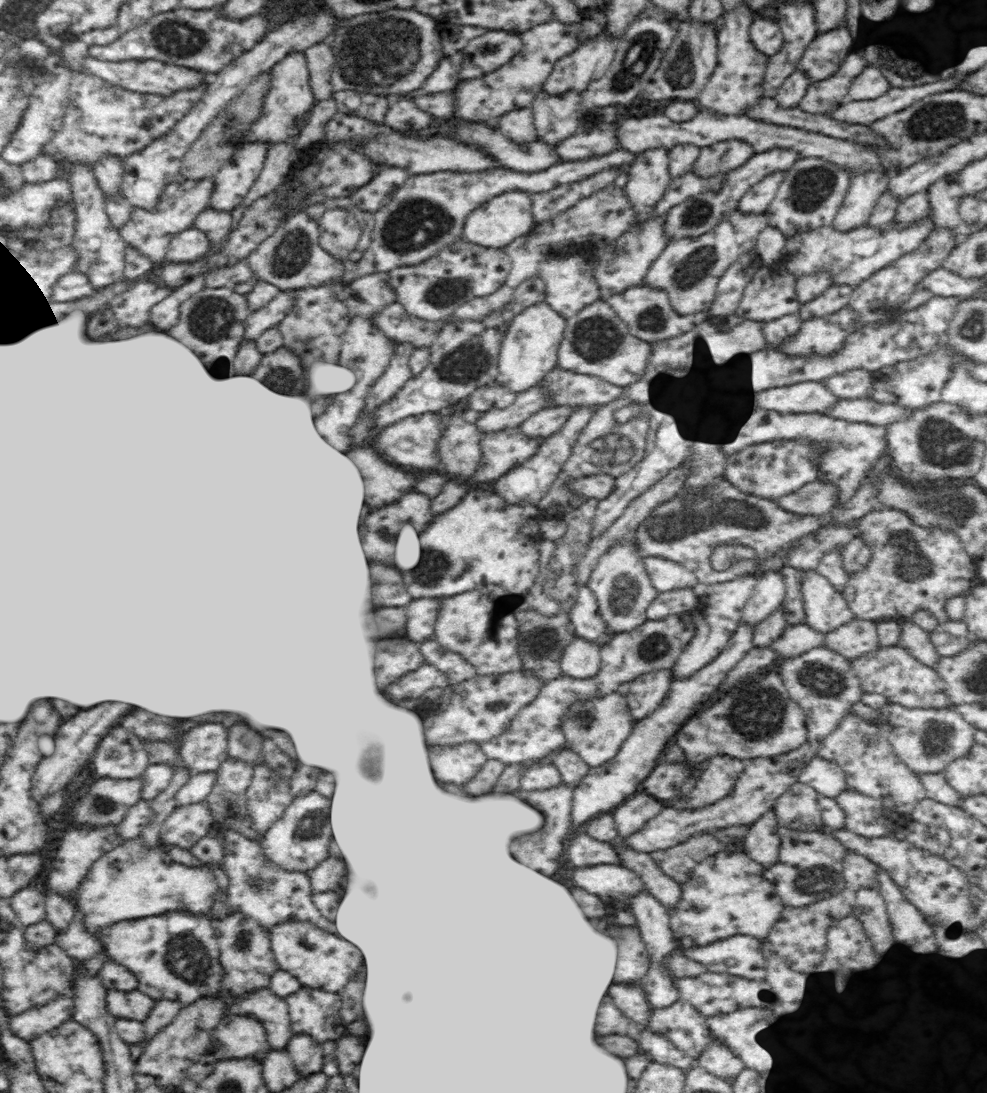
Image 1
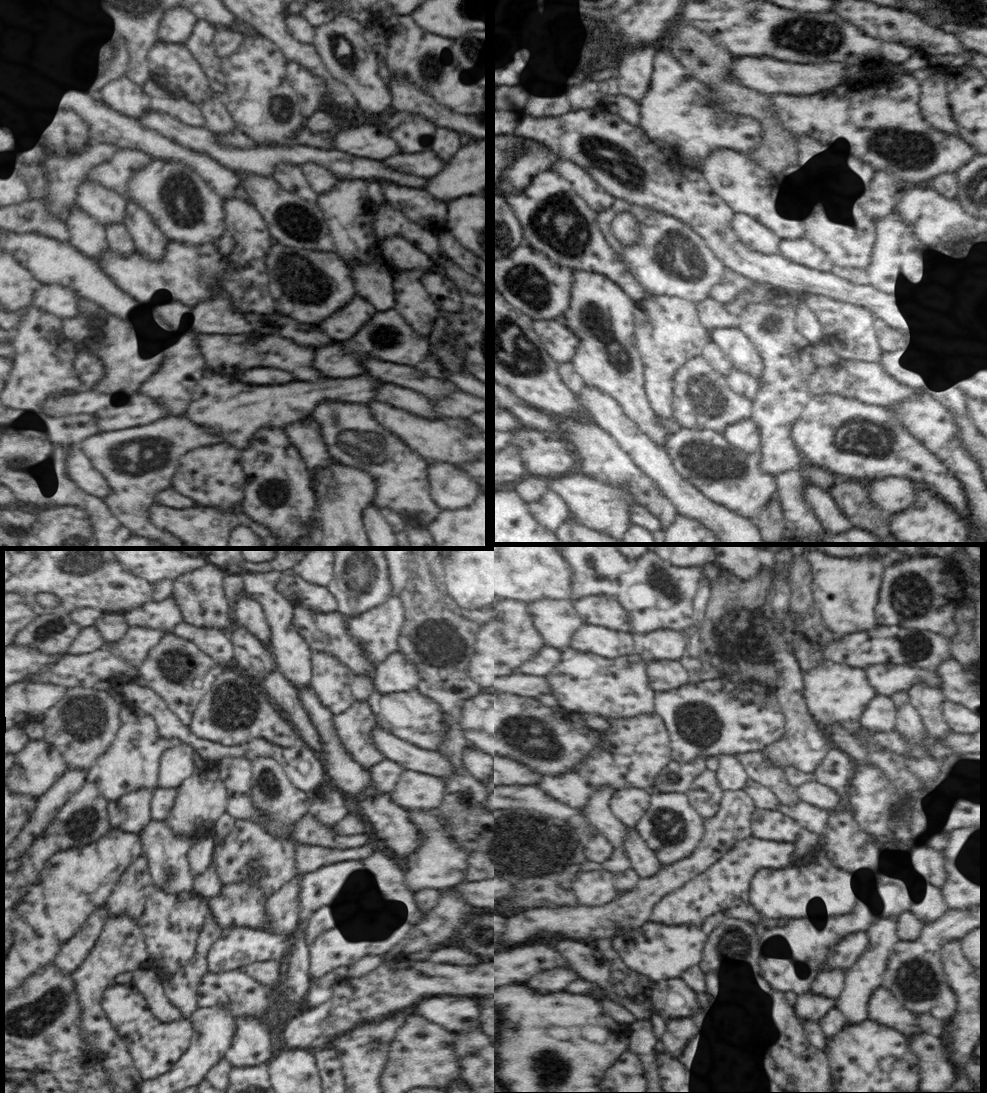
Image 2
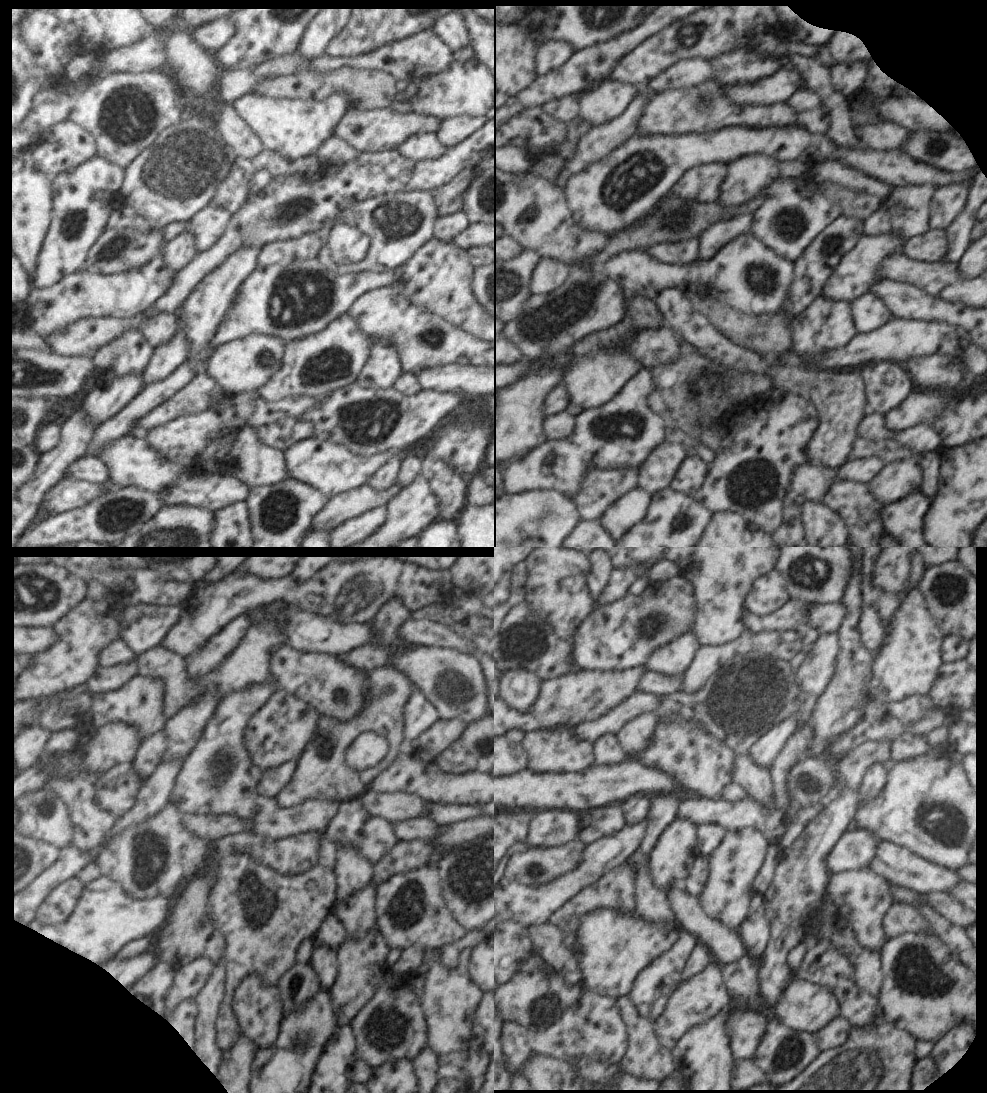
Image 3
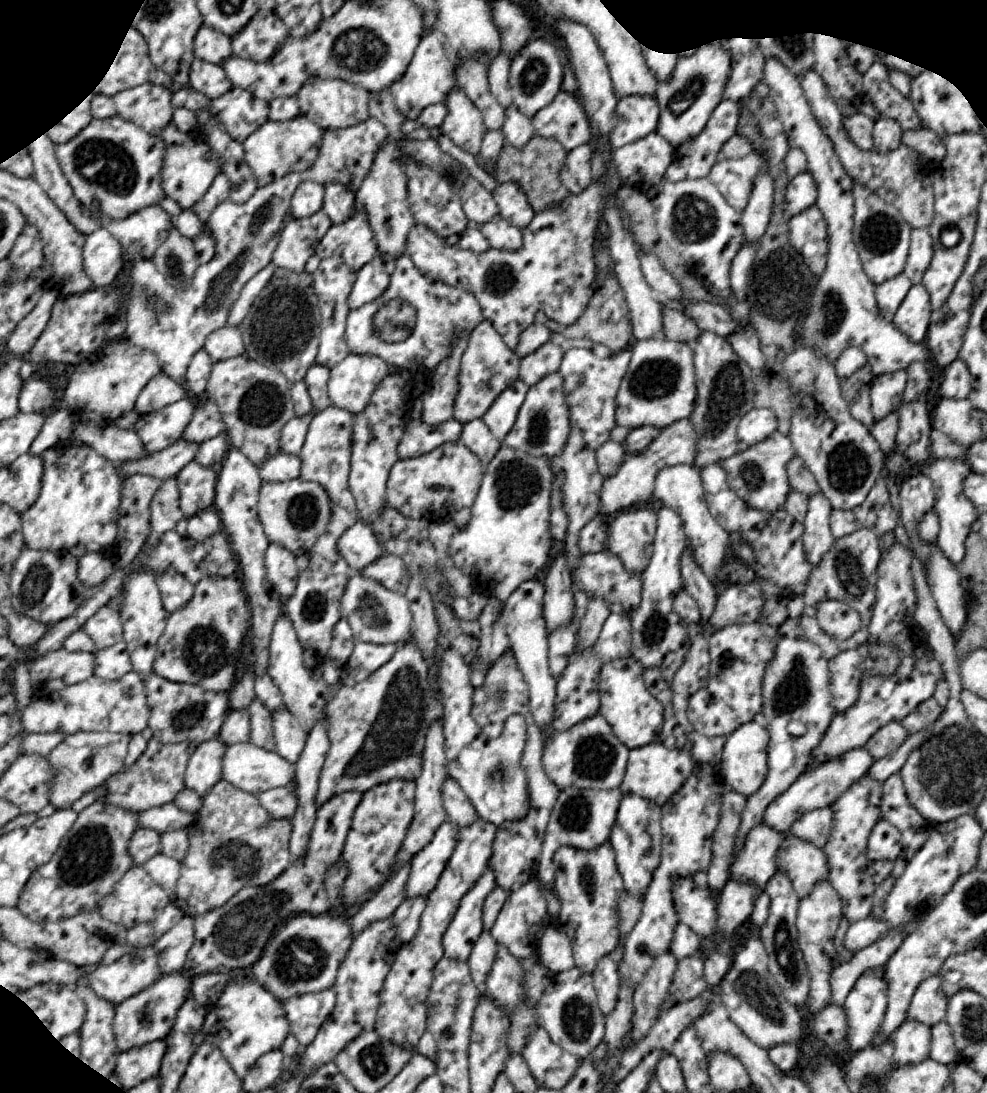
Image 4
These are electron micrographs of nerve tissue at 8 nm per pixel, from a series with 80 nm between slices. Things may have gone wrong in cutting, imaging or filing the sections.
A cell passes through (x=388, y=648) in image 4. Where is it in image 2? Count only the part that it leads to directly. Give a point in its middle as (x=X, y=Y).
(x=317, y=567)

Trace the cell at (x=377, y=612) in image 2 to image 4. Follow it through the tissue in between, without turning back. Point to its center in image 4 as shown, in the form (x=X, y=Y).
(x=390, y=572)

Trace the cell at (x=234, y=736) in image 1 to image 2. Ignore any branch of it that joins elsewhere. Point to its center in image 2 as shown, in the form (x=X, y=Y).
(x=731, y=775)

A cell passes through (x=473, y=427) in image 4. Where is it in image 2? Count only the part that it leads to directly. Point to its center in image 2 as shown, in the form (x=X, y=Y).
(x=557, y=620)

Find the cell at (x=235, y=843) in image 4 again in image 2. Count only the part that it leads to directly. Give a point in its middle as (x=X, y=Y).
(x=78, y=569)

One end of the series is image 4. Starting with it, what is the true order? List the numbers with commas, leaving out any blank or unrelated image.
4, 1, 3, 2

